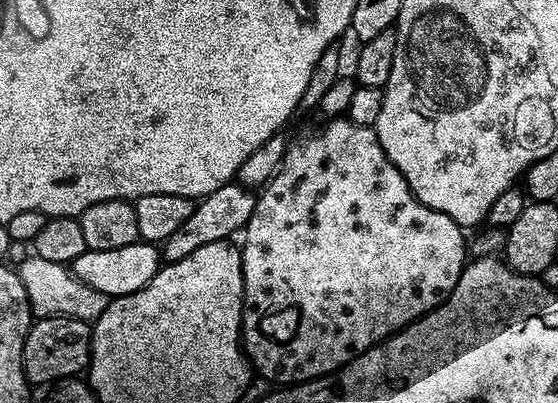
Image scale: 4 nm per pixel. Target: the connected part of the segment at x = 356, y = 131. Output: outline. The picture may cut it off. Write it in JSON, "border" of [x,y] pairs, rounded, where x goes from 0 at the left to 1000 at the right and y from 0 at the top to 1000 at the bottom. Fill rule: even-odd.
{"border":[[[622,290],[597,293],[579,305],[582,313],[575,318],[568,333],[559,333],[554,342],[545,342],[539,352],[525,350],[516,365],[509,402],[502,419],[495,424],[495,434],[480,452],[480,459],[464,474],[459,494],[459,514],[448,536],[443,561],[434,573],[434,618],[430,623],[430,643],[434,645],[434,685],[437,687],[437,784],[434,792],[434,856],[437,876],[448,901],[450,916],[459,918],[471,945],[486,953],[496,948],[516,948],[509,953],[552,953],[561,943],[579,940],[582,933],[595,933],[611,913],[634,896],[643,878],[654,878],[665,859],[679,859],[690,839],[701,839],[713,819],[726,816],[737,799],[749,799],[754,789],[765,784],[781,759],[789,759],[814,725],[814,705],[821,705],[821,695],[828,685],[835,658],[835,638],[832,640],[832,581],[833,573],[814,546],[806,546],[806,536],[799,536],[792,526],[785,526],[778,516],[771,516],[763,506],[756,506],[738,484],[738,471],[731,464],[731,452],[720,437],[720,427],[713,427],[713,417],[692,387],[692,377],[685,367],[685,357],[677,347],[672,320],[665,313],[643,313],[633,303],[625,303]]]}

